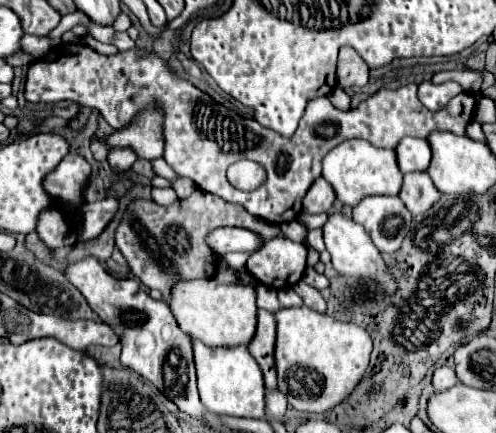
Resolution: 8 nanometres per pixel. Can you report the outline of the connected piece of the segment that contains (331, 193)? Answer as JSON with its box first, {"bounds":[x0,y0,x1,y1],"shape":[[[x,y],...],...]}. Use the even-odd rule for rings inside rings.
{"bounds":[303,178,337,214],"shape":[[[317,178],[315,184],[309,188],[307,196],[303,198],[303,210],[307,214],[327,214],[331,212],[333,204],[335,204],[337,196],[335,190],[331,188],[331,184],[327,184],[327,180]]]}

